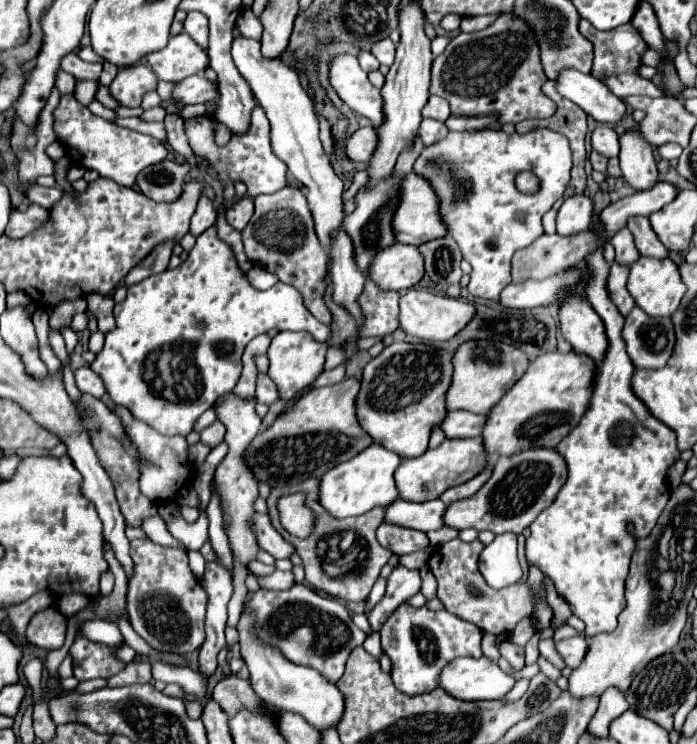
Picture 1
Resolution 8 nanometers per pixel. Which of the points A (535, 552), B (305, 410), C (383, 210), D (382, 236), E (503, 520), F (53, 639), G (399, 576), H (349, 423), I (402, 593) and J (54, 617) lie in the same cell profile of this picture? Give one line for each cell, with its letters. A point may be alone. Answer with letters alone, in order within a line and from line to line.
A
B H
C D
E
F J
G I

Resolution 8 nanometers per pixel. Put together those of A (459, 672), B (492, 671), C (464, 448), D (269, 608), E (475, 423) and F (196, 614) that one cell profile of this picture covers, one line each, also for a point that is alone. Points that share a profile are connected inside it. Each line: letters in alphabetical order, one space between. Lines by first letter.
A B
C
D
E
F

